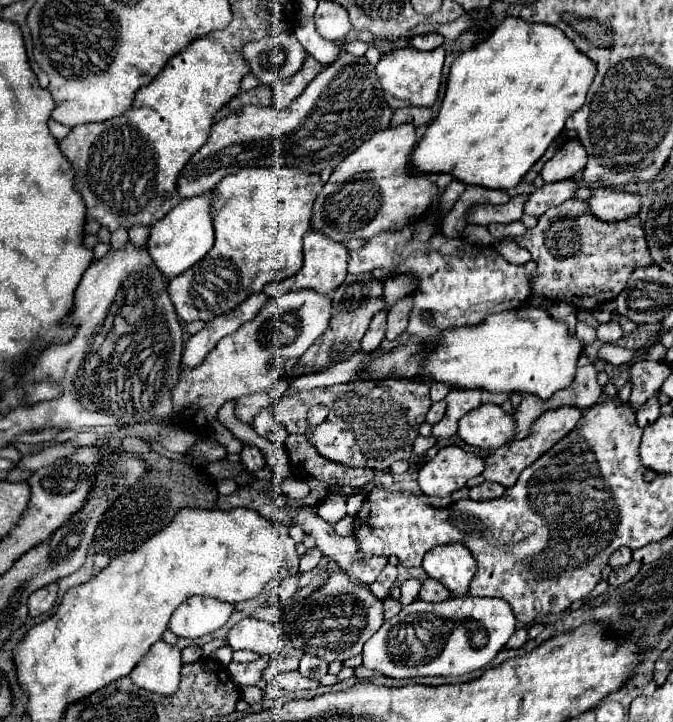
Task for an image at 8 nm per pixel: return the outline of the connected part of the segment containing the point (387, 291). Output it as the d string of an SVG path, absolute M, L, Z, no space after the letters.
M406 273L406 277L398 277L392 275L390 279L384 281L384 301L386 305L394 305L396 301L400 301L402 297L406 297L408 293L412 293L416 287L416 279L412 273Z

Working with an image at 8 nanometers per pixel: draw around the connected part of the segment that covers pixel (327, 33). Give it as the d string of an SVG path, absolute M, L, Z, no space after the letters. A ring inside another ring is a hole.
M318 1L314 19L318 33L330 41L344 39L352 31L352 25L348 21L348 11L332 1Z

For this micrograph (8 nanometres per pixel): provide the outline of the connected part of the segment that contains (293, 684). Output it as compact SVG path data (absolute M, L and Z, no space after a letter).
M288 671L278 675L266 689L264 689L264 699L276 699L280 693L292 693L292 691L302 691L302 689L316 689L320 683L302 677L298 671Z

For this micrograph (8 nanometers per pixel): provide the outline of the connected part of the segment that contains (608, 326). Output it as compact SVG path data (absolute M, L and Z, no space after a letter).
M610 321L610 323L604 323L600 325L598 329L598 339L602 343L616 343L620 337L622 337L622 327L618 321Z

